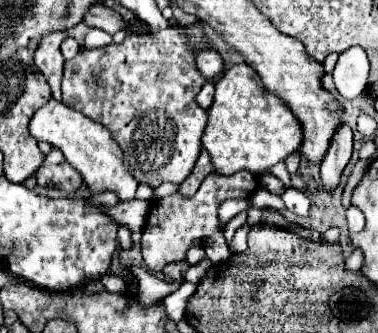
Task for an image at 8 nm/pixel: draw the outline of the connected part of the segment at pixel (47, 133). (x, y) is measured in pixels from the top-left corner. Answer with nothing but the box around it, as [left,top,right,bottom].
[28,98,138,202]

